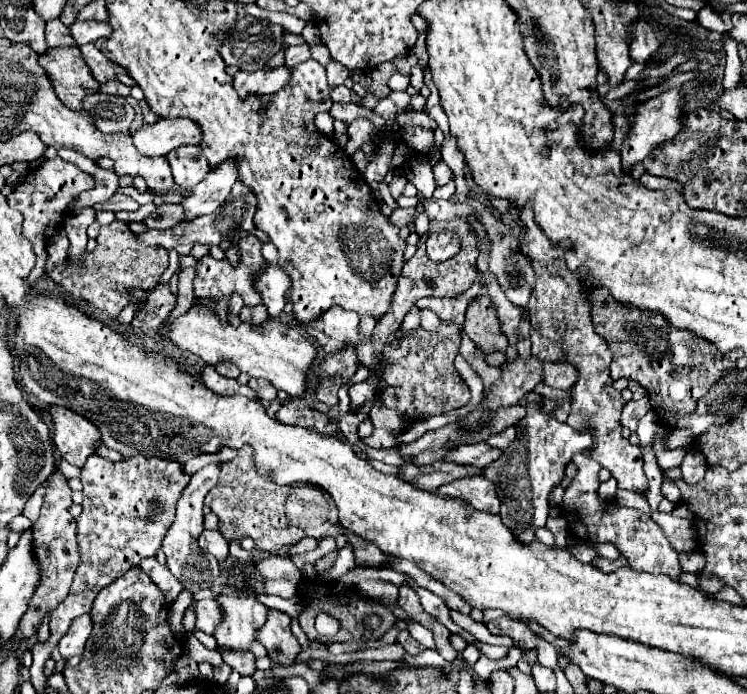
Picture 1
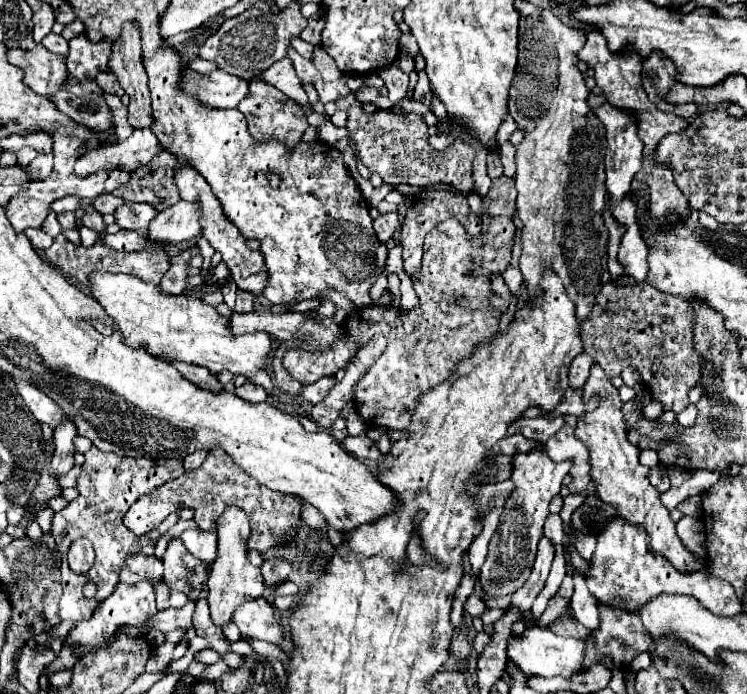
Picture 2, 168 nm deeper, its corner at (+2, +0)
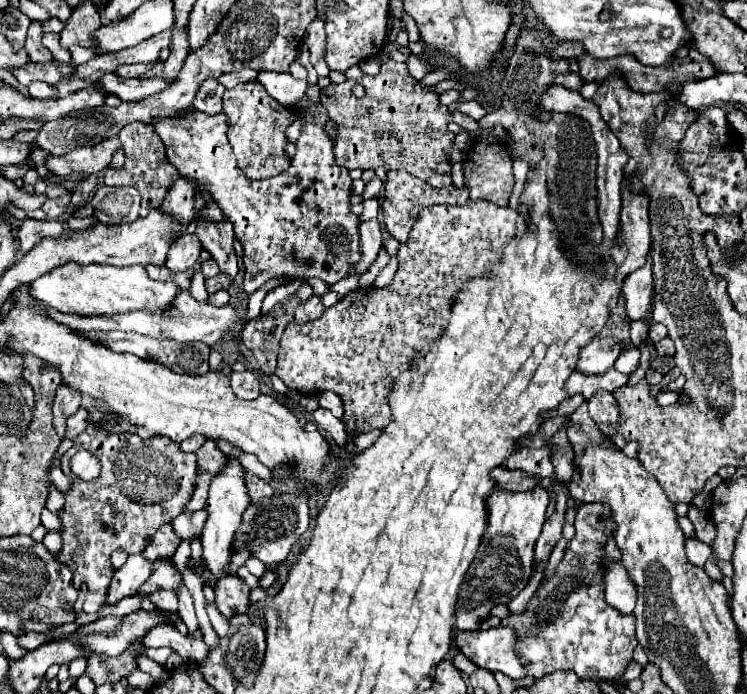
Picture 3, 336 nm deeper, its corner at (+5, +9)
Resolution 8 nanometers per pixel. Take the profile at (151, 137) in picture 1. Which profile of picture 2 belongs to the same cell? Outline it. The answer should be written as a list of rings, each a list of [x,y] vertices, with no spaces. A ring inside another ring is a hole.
[[[137,129],[125,141],[119,141],[115,145],[99,145],[97,149],[85,151],[75,163],[75,175],[89,177],[101,169],[125,169],[131,173],[137,167],[147,165],[147,161],[151,161],[151,157],[155,157],[159,151],[163,151],[163,147],[151,129]]]

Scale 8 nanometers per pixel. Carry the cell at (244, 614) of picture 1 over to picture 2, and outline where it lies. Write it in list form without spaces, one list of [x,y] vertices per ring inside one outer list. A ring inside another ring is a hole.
[[[229,505],[219,517],[217,517],[217,557],[209,567],[209,579],[207,579],[207,601],[211,609],[211,619],[215,625],[225,625],[231,621],[231,613],[235,611],[235,605],[241,605],[243,601],[251,601],[255,597],[263,595],[263,577],[261,569],[253,567],[247,559],[247,539],[249,539],[249,517],[243,513],[243,509]]]

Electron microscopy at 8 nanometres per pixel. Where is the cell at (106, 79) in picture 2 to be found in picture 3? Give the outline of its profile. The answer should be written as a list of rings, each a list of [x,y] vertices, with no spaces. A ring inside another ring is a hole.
[[[124,64],[116,68],[116,76],[124,76],[124,78],[140,78],[146,76],[146,72],[152,68],[152,64]]]

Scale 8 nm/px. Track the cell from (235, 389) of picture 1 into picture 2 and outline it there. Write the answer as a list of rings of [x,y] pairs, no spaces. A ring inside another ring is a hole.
[[[167,359],[171,365],[175,365],[175,369],[179,369],[179,373],[191,381],[193,385],[201,387],[201,389],[207,389],[207,391],[219,391],[223,389],[223,385],[217,381],[217,375],[207,371],[207,367],[201,367],[201,365],[191,365],[191,363],[179,363],[177,359]]]

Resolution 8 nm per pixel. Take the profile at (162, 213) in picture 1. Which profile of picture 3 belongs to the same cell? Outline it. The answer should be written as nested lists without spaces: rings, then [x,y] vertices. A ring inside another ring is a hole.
[[[100,186],[90,204],[102,224],[126,224],[140,216],[140,194],[130,186]]]

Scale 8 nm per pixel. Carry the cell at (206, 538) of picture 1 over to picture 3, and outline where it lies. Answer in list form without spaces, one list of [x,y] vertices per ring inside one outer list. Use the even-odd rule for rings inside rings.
[[[198,510],[198,512],[182,512],[178,518],[172,520],[172,528],[174,532],[180,536],[180,540],[192,542],[196,538],[202,536],[202,528],[206,522],[206,512]]]

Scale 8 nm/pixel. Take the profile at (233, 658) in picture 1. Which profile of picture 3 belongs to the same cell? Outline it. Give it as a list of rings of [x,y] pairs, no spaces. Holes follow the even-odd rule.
[[[186,586],[178,590],[178,598],[180,598],[180,608],[178,608],[178,614],[182,616],[182,620],[186,622],[186,626],[188,626],[188,630],[190,630],[190,632],[198,630],[198,626],[200,626],[200,624],[198,624],[196,612],[194,612],[194,600],[192,600],[190,592],[186,590]]]

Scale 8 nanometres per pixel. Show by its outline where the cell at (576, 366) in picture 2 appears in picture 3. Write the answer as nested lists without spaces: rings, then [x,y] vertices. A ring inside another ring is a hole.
[[[596,338],[580,350],[576,370],[582,374],[604,374],[614,366],[620,348],[610,338]]]

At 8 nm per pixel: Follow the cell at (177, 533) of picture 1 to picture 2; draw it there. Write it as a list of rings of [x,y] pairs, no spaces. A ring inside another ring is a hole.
[[[173,539],[169,541],[169,547],[163,555],[163,583],[169,589],[183,591],[189,601],[197,601],[207,581],[207,565],[209,563],[195,561],[195,557],[183,549],[183,543],[179,539]]]

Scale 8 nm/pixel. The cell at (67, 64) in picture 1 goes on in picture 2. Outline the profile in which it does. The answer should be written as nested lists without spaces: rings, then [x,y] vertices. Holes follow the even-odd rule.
[[[37,45],[31,51],[7,49],[7,61],[19,67],[23,71],[23,83],[43,97],[59,91],[67,77],[65,57],[47,53],[43,45]]]

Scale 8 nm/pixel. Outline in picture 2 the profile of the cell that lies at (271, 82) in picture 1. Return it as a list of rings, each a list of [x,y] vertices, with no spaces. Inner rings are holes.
[[[191,69],[183,71],[181,91],[195,97],[205,109],[231,109],[247,95],[249,83],[215,69],[211,73],[197,73]]]

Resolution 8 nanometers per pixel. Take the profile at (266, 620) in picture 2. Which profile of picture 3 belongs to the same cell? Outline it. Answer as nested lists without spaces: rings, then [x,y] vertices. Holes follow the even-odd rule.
[[[226,576],[224,580],[220,580],[220,584],[214,586],[214,590],[216,590],[216,606],[226,618],[248,614],[250,588],[244,580],[240,580],[238,576]]]

